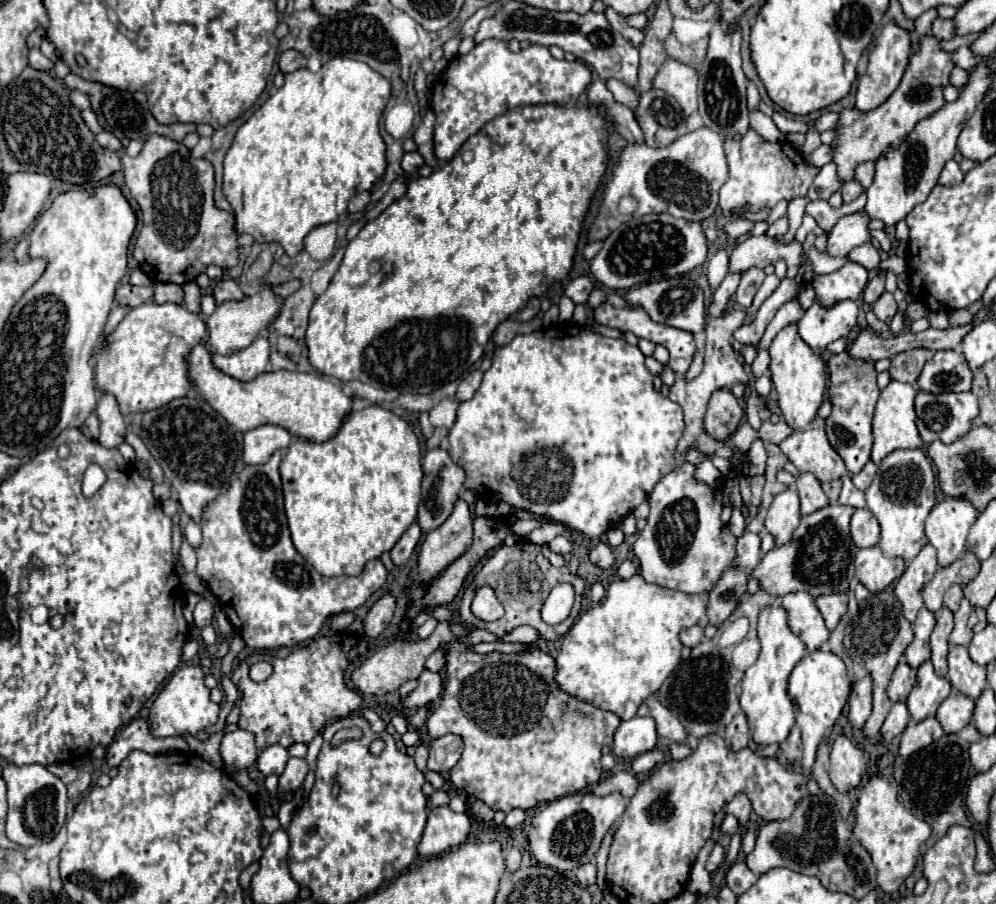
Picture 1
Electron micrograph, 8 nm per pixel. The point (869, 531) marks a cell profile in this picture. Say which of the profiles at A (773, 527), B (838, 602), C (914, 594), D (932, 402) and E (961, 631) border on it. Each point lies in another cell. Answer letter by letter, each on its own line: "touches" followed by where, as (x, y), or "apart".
A: apart
B: apart
C: apart
D: apart
E: apart

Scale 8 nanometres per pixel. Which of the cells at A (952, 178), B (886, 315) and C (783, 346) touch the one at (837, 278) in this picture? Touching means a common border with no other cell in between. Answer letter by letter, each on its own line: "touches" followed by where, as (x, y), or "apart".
A: apart
B: apart
C: apart

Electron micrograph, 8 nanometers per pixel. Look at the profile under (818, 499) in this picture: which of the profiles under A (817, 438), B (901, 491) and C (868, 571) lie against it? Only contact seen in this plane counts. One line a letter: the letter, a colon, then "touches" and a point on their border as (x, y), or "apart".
A: touches (812, 474)
B: apart
C: apart

